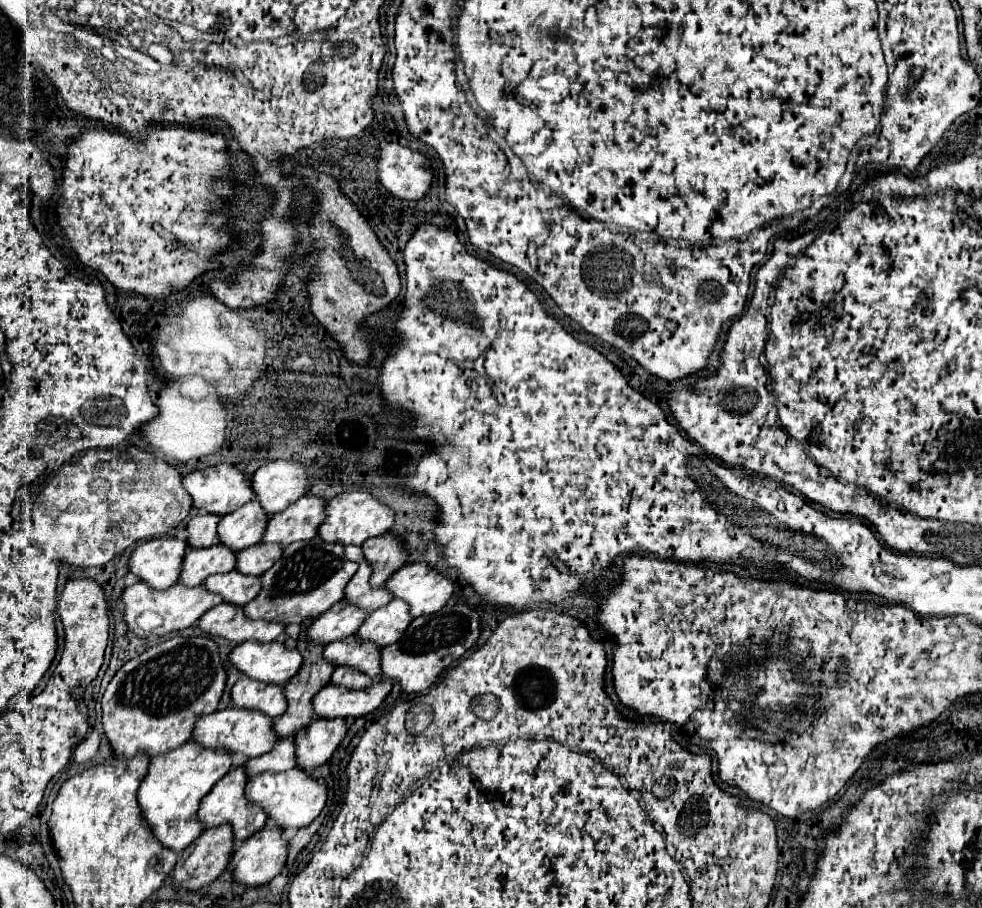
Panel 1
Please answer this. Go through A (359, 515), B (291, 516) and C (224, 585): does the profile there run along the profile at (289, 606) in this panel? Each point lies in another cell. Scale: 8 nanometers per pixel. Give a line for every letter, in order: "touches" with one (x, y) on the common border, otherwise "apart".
A: touches (330, 542)
B: touches (299, 540)
C: touches (256, 594)

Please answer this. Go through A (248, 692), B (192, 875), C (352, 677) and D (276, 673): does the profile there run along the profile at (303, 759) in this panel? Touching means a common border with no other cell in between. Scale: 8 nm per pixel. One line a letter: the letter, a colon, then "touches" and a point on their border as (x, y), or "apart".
A: apart
B: apart
C: apart
D: apart

